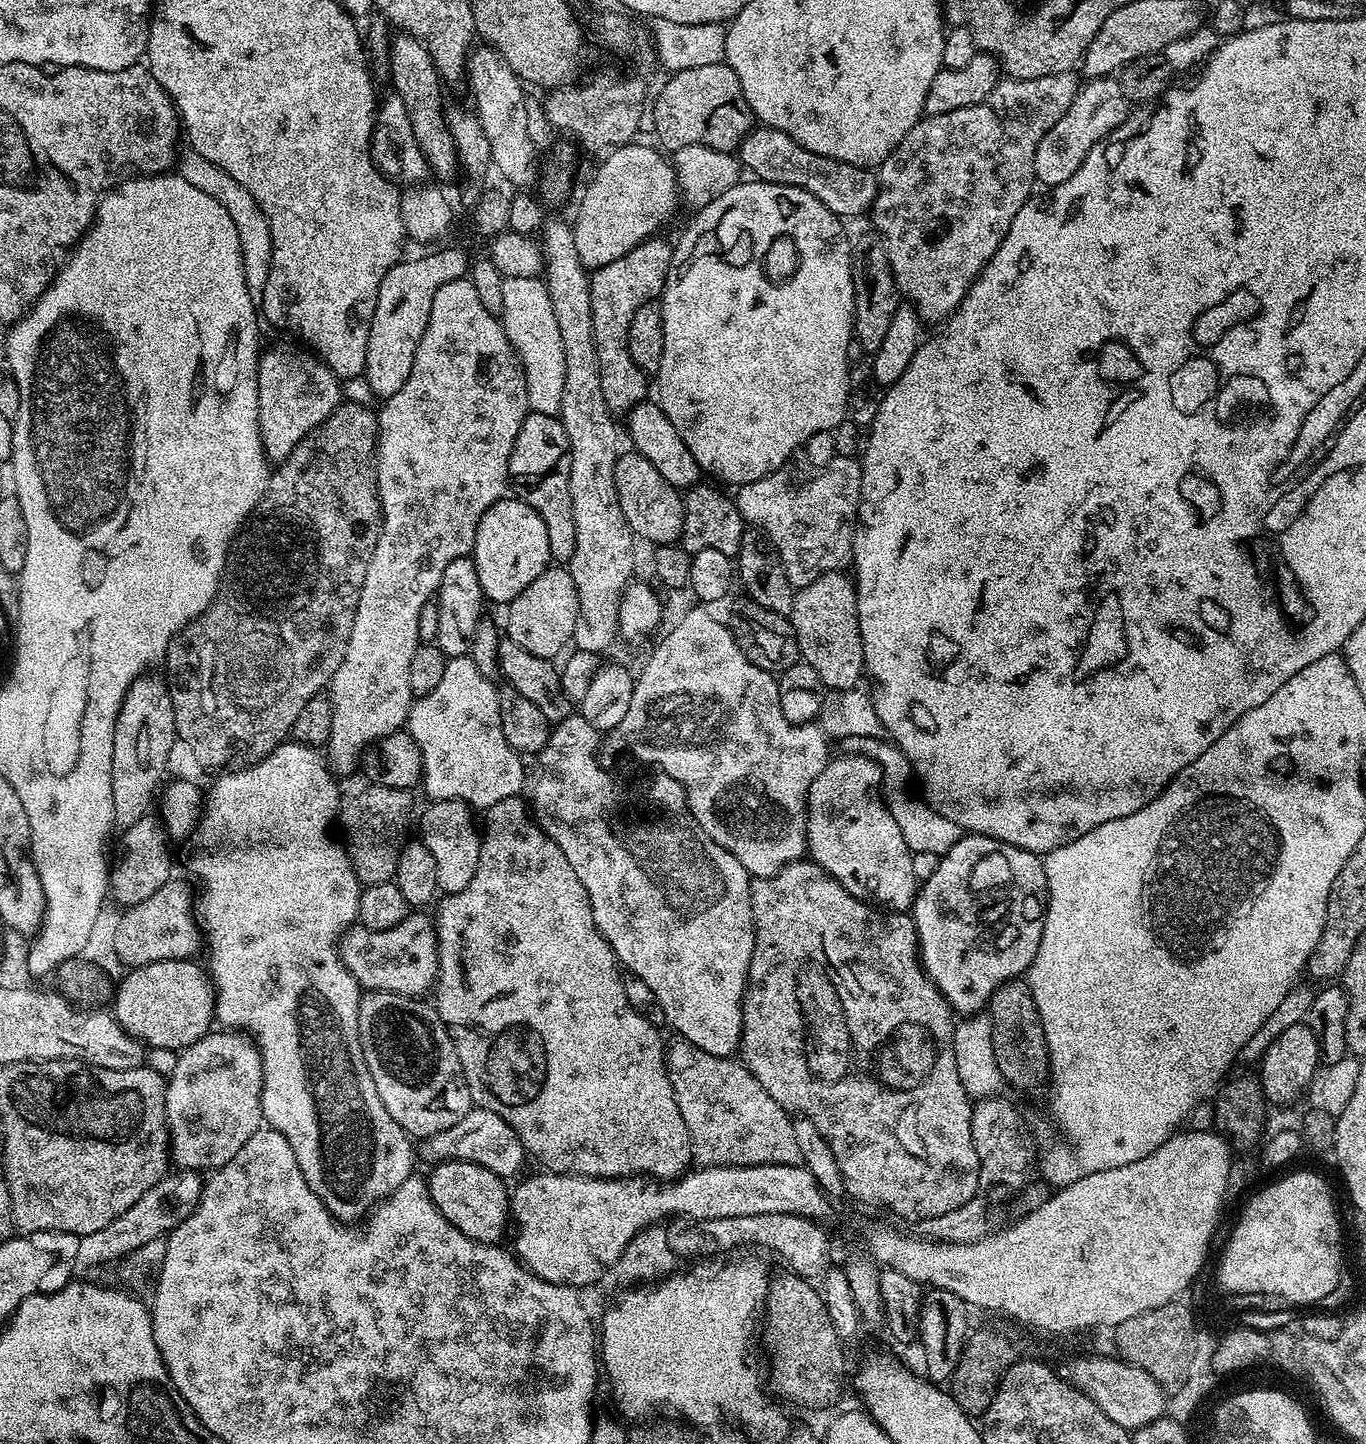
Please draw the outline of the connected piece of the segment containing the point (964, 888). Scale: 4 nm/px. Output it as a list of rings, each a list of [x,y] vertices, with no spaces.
[[[964,834],[949,852],[939,857],[937,864],[940,865],[925,880],[923,877],[916,893],[916,901],[912,903],[910,909],[911,918],[920,939],[920,963],[923,964],[924,972],[934,982],[936,989],[947,998],[953,1013],[980,1014],[985,1011],[988,999],[992,997],[994,990],[998,990],[998,986],[1002,986],[1007,980],[1023,977],[1032,967],[1034,954],[1038,954],[1038,942],[1042,938],[1044,929],[1044,910],[1048,906],[1048,883],[1046,882],[1044,862],[1037,853],[1027,852],[1025,848],[1010,846],[1006,842],[995,840],[989,836]]]

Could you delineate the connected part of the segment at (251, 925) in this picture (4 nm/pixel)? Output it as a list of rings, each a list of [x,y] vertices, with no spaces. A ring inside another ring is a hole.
[[[285,742],[276,747],[272,753],[266,758],[255,761],[247,766],[237,767],[235,770],[224,770],[219,773],[220,776],[212,784],[212,789],[207,789],[206,799],[203,806],[203,812],[200,815],[200,820],[196,824],[195,831],[190,837],[190,844],[192,844],[192,857],[188,860],[188,868],[196,875],[196,880],[200,883],[200,892],[198,888],[198,899],[194,904],[194,911],[198,917],[198,923],[202,929],[202,940],[206,945],[206,952],[208,948],[208,964],[206,963],[206,971],[209,976],[212,977],[212,986],[216,990],[216,1014],[215,1019],[220,1020],[225,1029],[239,1030],[255,1039],[256,1046],[260,1050],[260,1057],[262,1058],[262,1070],[264,1071],[264,1085],[262,1086],[262,1110],[264,1111],[264,1118],[267,1127],[273,1128],[278,1134],[282,1134],[286,1138],[286,1142],[290,1142],[290,1146],[294,1150],[294,1158],[298,1158],[298,1166],[302,1170],[302,1174],[306,1178],[306,1182],[310,1186],[310,1190],[314,1190],[314,1194],[318,1194],[318,1198],[322,1198],[322,1202],[330,1210],[330,1214],[335,1220],[339,1220],[342,1224],[349,1226],[355,1225],[357,1222],[363,1221],[365,1217],[369,1215],[375,1209],[376,1205],[380,1201],[384,1200],[390,1194],[394,1194],[394,1190],[398,1190],[398,1186],[402,1186],[402,1182],[406,1182],[408,1176],[413,1175],[414,1168],[412,1163],[417,1163],[418,1156],[414,1151],[413,1137],[402,1130],[402,1126],[398,1126],[398,1122],[394,1122],[394,1118],[390,1118],[390,1114],[386,1111],[386,1106],[382,1106],[382,1098],[378,1098],[378,1089],[374,1086],[374,1079],[371,1078],[370,1068],[367,1066],[366,1058],[364,1057],[363,1042],[360,1039],[359,1032],[359,1006],[362,999],[362,989],[358,981],[353,978],[350,970],[340,960],[340,949],[338,947],[340,943],[340,937],[353,927],[357,923],[360,915],[360,893],[362,891],[362,885],[354,874],[352,869],[352,863],[348,857],[347,847],[339,839],[336,840],[331,836],[332,824],[337,823],[338,813],[340,805],[342,803],[342,795],[340,796],[340,788],[337,777],[334,775],[331,768],[328,767],[328,761],[323,755],[320,756],[315,747],[311,744],[298,744],[295,742]]]

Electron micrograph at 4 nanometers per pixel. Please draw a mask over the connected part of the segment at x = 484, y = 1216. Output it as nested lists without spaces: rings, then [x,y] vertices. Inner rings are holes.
[[[446,1160],[443,1164],[435,1165],[431,1171],[432,1176],[427,1177],[430,1198],[434,1206],[438,1206],[442,1218],[446,1218],[450,1226],[462,1230],[466,1238],[474,1238],[474,1242],[499,1245],[503,1241],[500,1239],[503,1238],[504,1231],[507,1228],[509,1231],[510,1228],[510,1188],[509,1185],[504,1185],[507,1183],[502,1177],[498,1174],[490,1174],[490,1170],[465,1160]]]

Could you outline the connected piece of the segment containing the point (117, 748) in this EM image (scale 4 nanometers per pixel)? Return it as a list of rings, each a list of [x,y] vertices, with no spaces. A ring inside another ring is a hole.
[[[142,674],[126,690],[118,718],[114,722],[114,750],[112,751],[112,793],[114,794],[114,818],[121,829],[133,828],[144,816],[149,815],[151,806],[158,796],[158,789],[165,779],[168,759],[172,747],[177,747],[178,737],[174,722],[174,706],[168,693],[168,685],[156,674]]]

